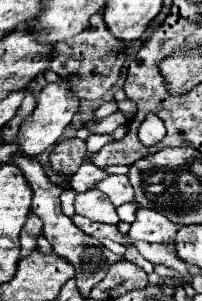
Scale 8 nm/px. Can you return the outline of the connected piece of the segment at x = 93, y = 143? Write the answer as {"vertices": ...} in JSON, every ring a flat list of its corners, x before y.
{"vertices":[[89,135,89,139,87,139,87,155,93,157,93,153,95,153,97,149,101,149,101,147,103,147,105,143,109,143,109,141,113,141,111,135]]}

